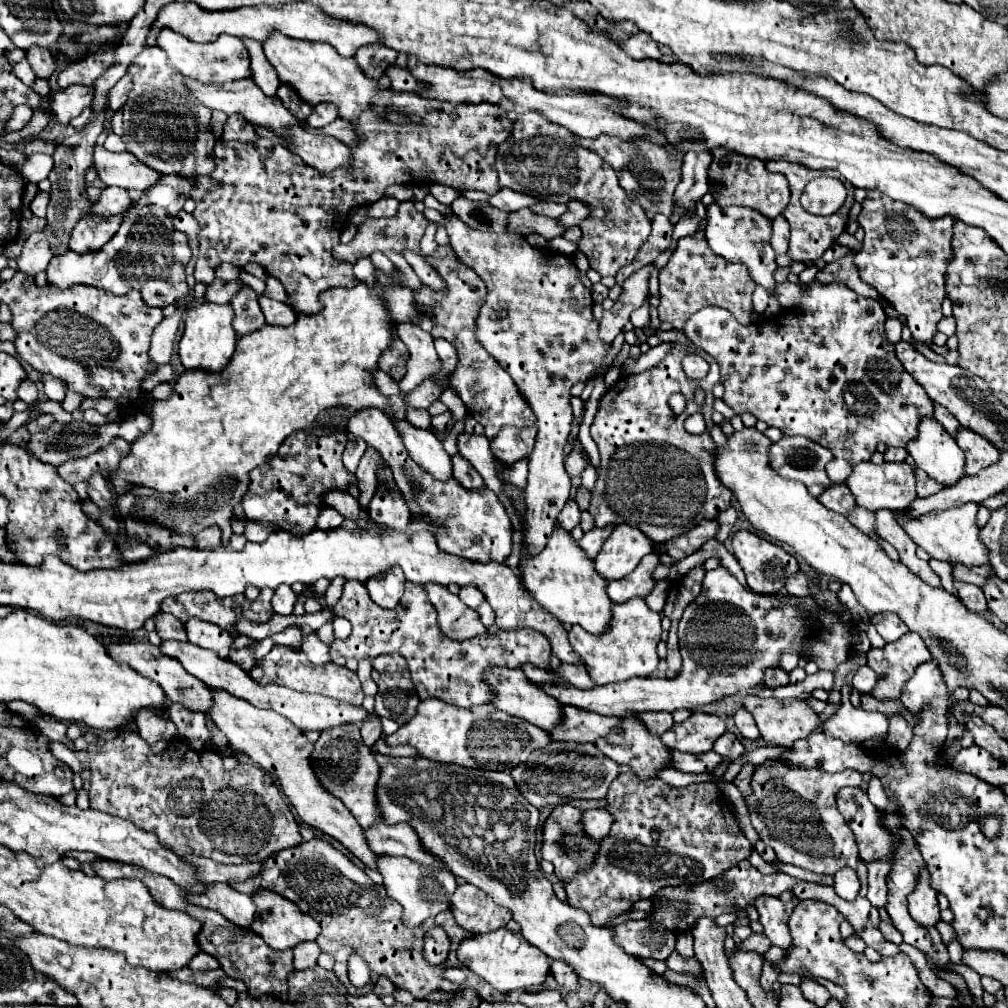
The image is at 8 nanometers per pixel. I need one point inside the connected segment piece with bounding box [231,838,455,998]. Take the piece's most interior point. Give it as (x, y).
(355, 915)

